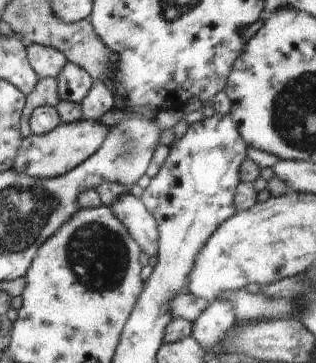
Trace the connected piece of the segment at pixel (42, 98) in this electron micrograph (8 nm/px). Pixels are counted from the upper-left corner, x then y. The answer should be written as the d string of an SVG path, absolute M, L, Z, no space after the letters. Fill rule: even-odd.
M53 77L40 78L35 88L26 96L20 118L21 136L29 136L29 116L35 108L45 105L56 107L60 102L57 79Z

